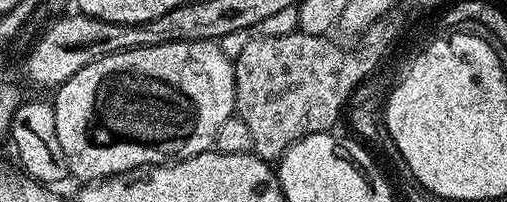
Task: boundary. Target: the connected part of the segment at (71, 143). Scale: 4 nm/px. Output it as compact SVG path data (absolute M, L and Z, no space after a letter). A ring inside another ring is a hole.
M211 40L171 41L163 45L147 46L146 48L127 49L126 52L113 53L101 57L83 66L72 78L61 85L57 97L52 97L51 103L55 110L55 134L59 134L59 142L63 146L63 154L67 154L69 176L80 182L96 182L105 180L109 176L121 176L125 172L133 172L137 168L156 166L174 160L186 160L197 156L201 152L208 152L213 148L215 134L227 118L234 115L236 106L234 61L223 54L220 43Z

